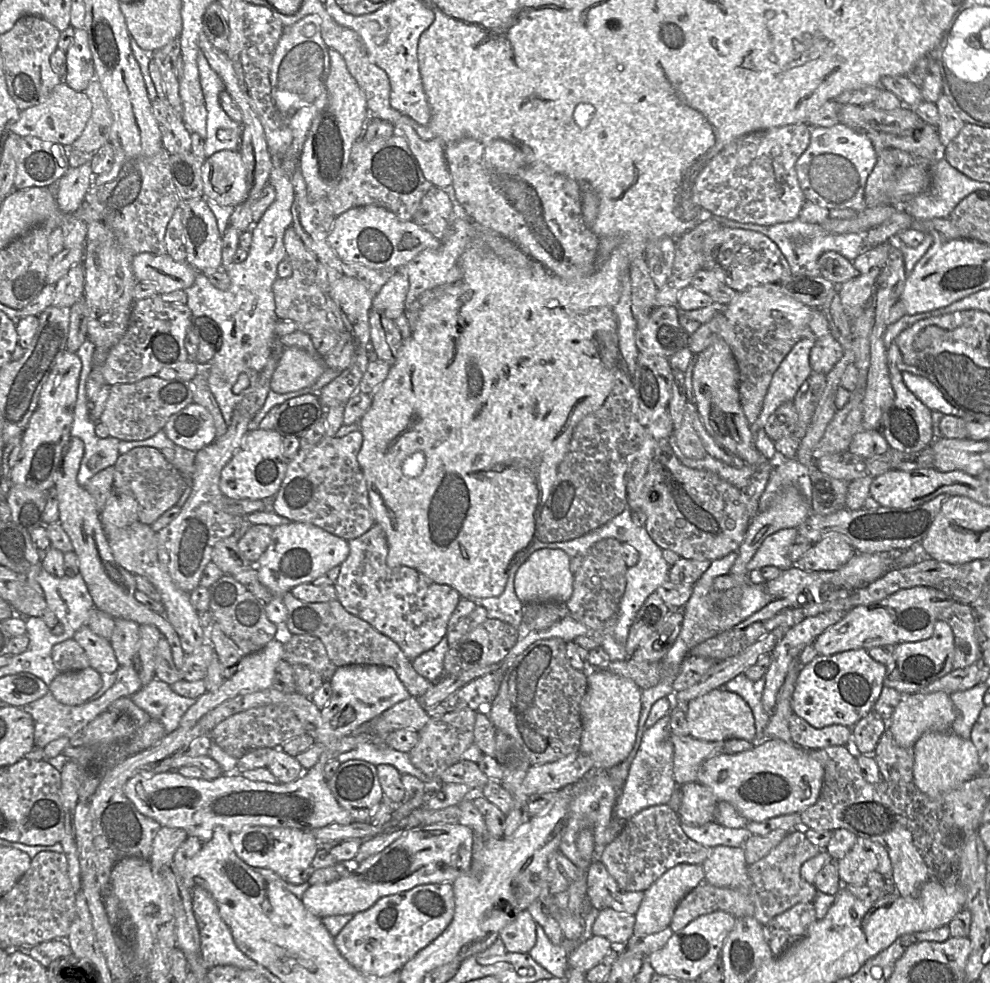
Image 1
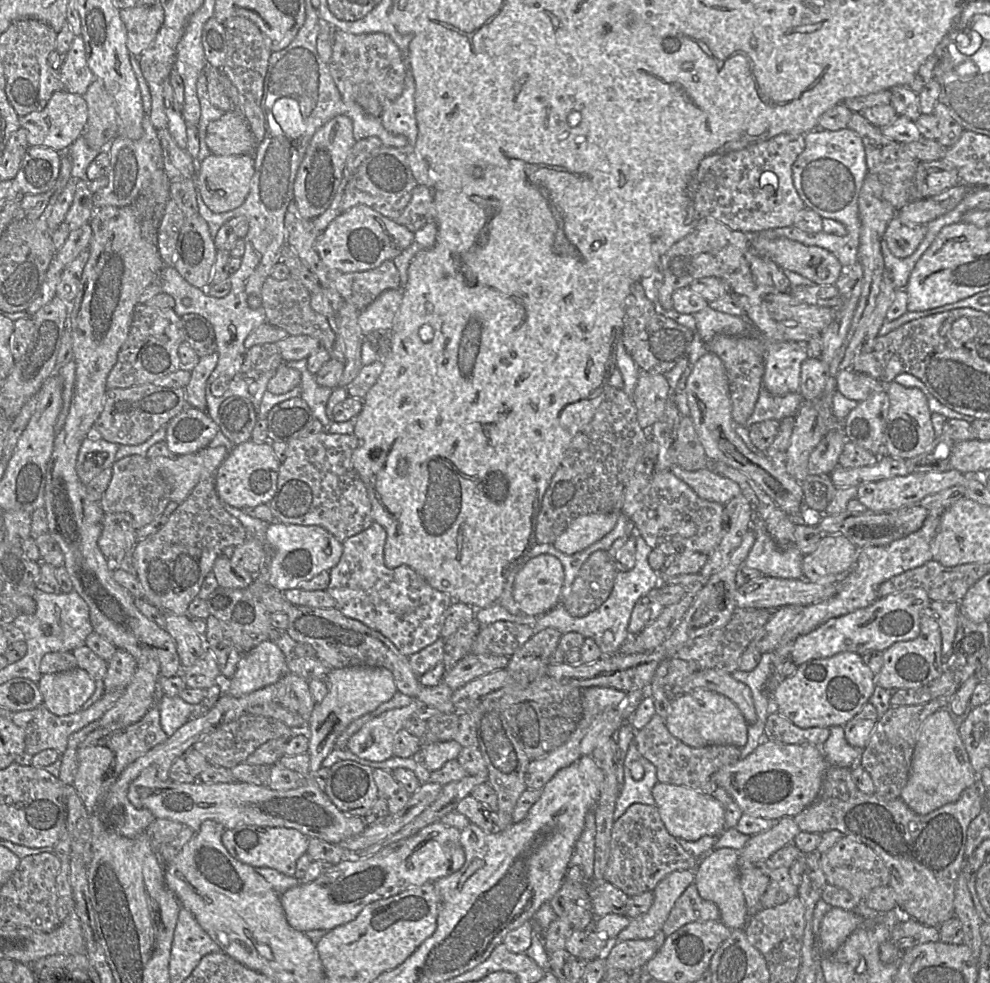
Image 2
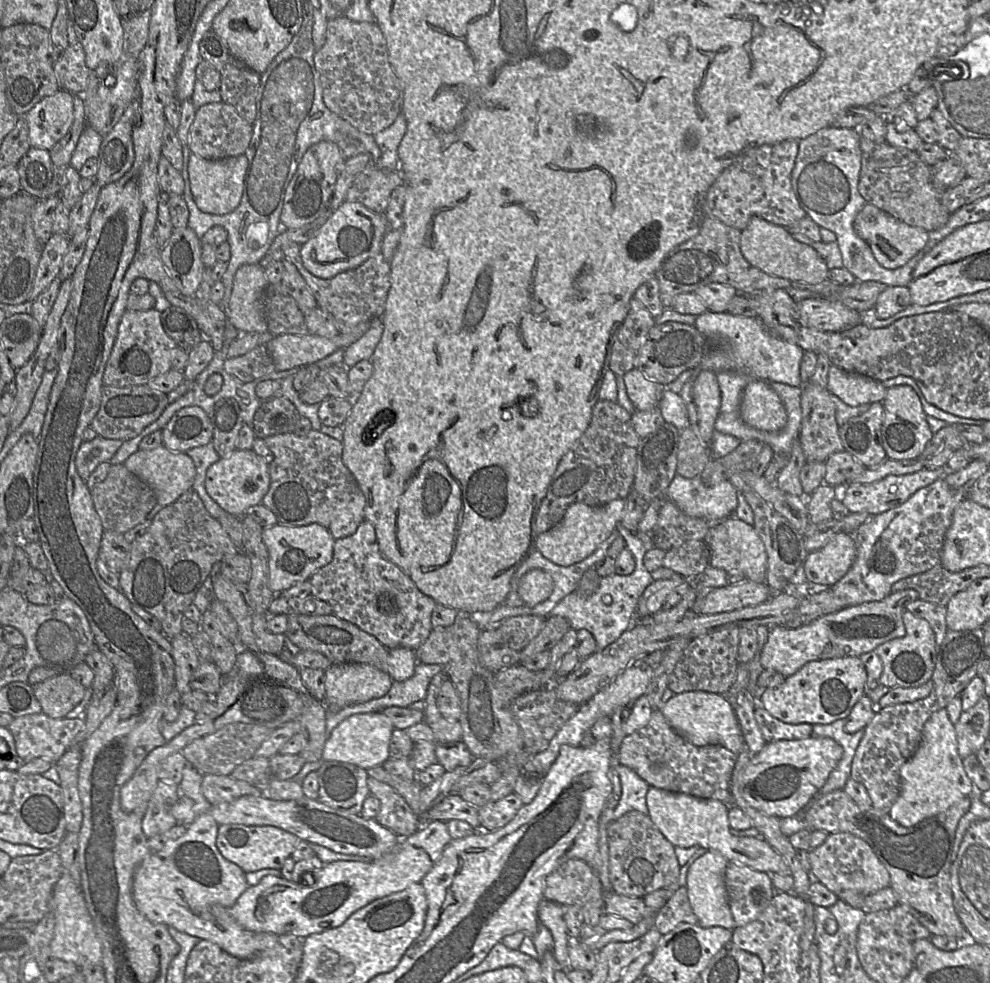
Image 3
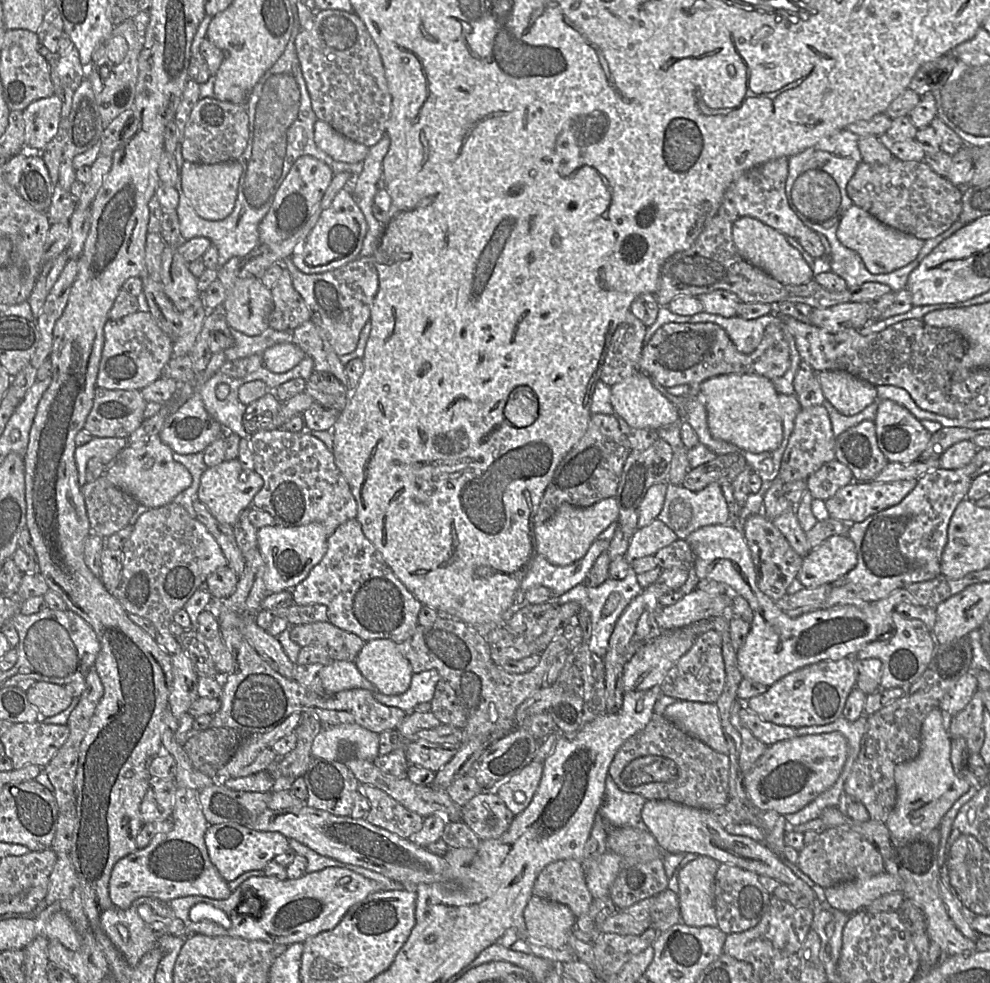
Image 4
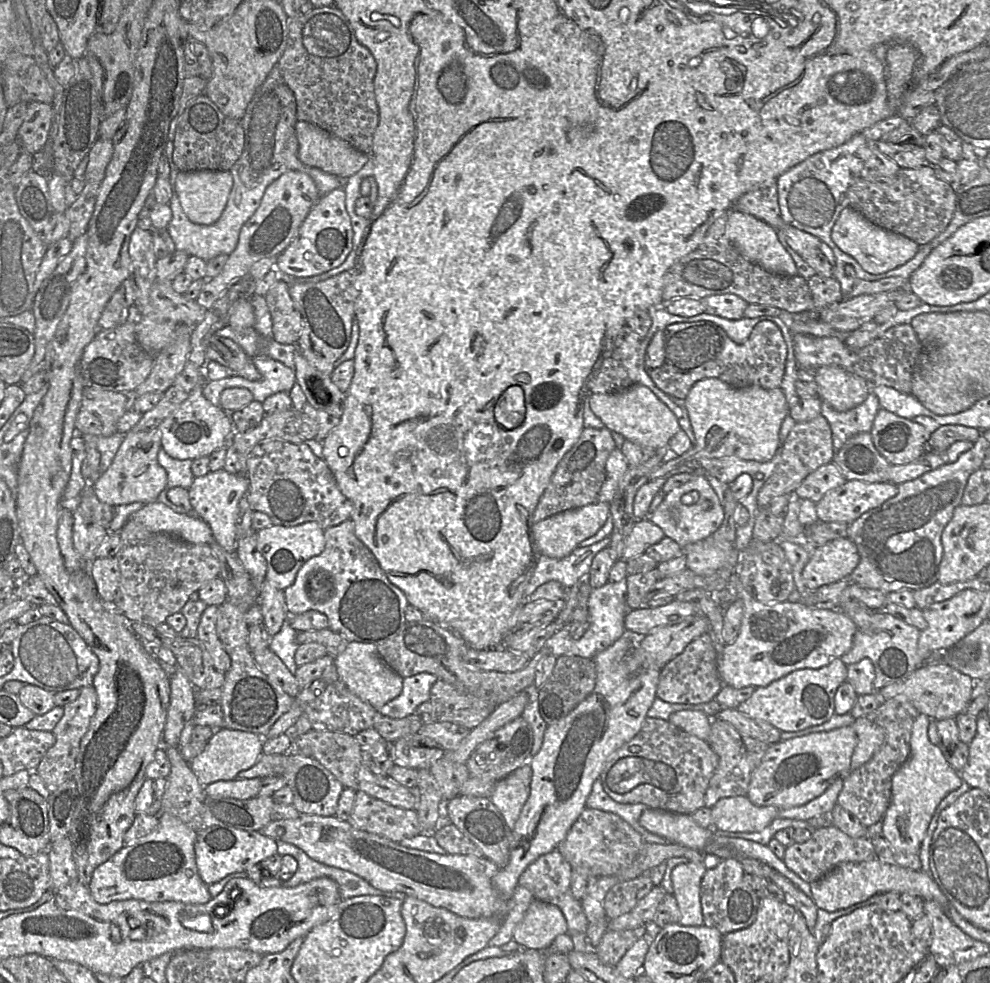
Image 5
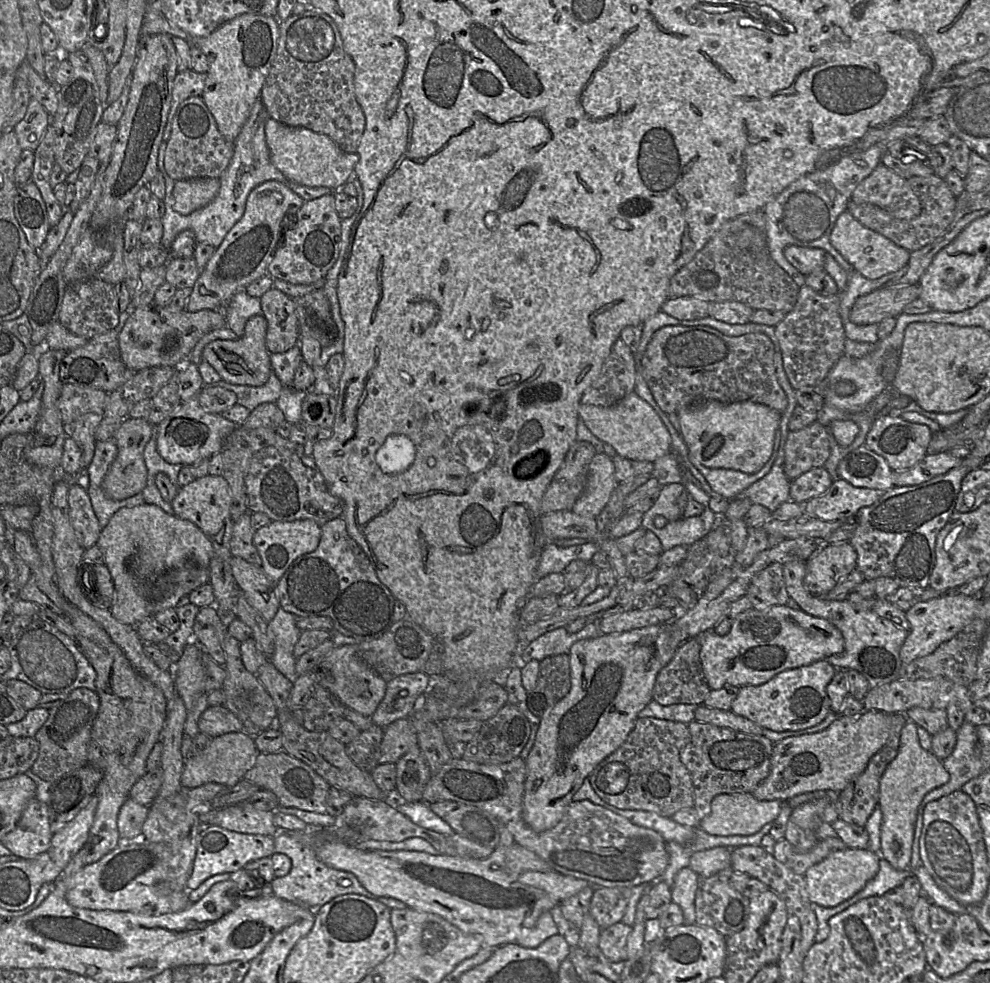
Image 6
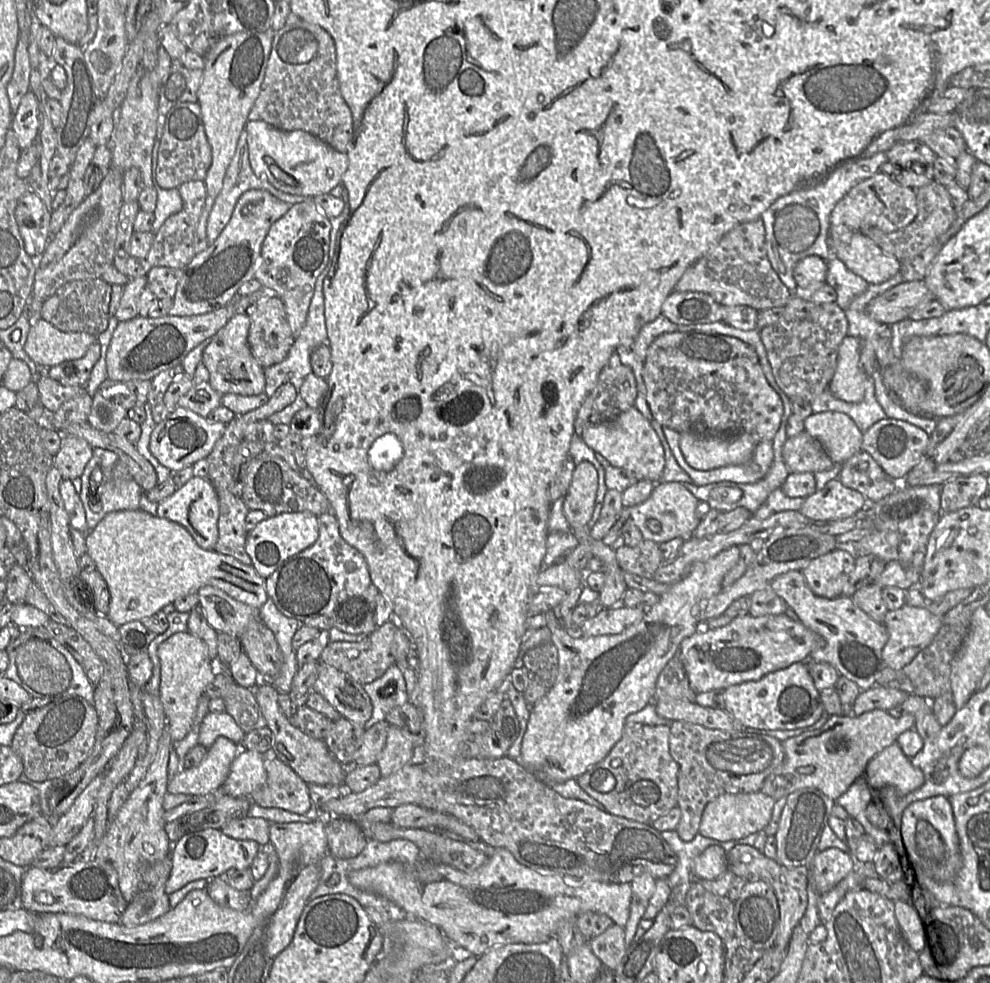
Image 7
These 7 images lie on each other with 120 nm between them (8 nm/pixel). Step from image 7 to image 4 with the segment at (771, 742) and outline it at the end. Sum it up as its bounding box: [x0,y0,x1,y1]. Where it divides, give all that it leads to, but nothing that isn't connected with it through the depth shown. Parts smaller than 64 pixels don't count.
[730,700,768,774]

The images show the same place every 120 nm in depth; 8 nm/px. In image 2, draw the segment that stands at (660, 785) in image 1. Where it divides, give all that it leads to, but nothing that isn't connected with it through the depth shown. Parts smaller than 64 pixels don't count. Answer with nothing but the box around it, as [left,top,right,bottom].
[613,741,658,820]

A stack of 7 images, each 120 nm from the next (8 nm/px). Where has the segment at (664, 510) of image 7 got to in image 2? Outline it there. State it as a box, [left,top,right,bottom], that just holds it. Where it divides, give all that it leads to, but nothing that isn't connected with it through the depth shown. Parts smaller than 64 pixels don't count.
[671,464,741,505]

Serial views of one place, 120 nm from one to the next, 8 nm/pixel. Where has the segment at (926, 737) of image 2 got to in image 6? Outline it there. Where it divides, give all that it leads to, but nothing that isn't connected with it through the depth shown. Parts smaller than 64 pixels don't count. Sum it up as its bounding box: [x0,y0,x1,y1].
[879,721,949,870]

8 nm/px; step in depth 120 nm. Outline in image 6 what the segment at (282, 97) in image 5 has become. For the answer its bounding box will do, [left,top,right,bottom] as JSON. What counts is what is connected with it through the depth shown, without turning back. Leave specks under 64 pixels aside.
[160,97,334,250]

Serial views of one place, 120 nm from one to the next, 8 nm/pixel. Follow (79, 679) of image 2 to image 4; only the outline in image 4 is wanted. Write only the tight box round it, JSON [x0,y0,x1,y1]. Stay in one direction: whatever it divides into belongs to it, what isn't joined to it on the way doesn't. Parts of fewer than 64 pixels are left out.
[26,682,73,717]

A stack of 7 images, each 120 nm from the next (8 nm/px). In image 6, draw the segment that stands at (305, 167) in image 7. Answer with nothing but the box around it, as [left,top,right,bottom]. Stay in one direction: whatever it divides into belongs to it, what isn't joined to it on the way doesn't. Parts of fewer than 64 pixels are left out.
[264,118,358,190]

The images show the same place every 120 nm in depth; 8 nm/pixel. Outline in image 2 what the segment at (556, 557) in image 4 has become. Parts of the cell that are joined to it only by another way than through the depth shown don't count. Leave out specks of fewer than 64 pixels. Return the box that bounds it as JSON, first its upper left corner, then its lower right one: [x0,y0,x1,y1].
[553,513,620,555]

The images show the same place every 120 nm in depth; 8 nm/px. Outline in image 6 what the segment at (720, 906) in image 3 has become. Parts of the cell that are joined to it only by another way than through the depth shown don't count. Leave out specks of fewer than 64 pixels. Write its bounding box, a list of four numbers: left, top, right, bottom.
[671,867,699,924]

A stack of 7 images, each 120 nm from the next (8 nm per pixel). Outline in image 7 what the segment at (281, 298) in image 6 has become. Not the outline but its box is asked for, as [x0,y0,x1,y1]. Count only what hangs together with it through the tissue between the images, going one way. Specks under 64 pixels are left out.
[245,294,295,369]

